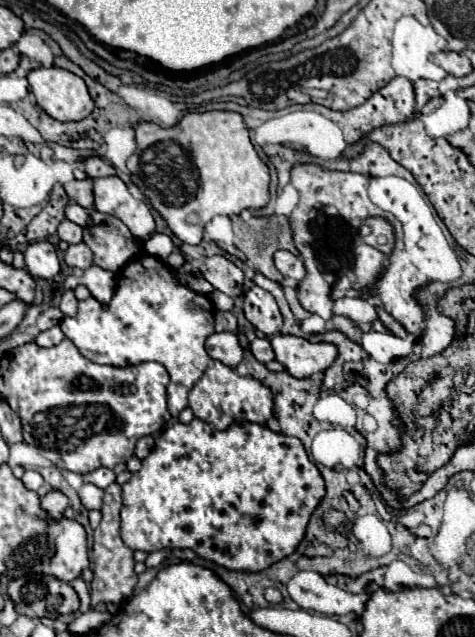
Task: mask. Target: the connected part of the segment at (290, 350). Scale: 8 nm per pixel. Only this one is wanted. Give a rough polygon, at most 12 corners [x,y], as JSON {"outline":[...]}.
{"outline":[[276,335],[276,361],[296,379],[326,371],[338,355],[330,343]]}

